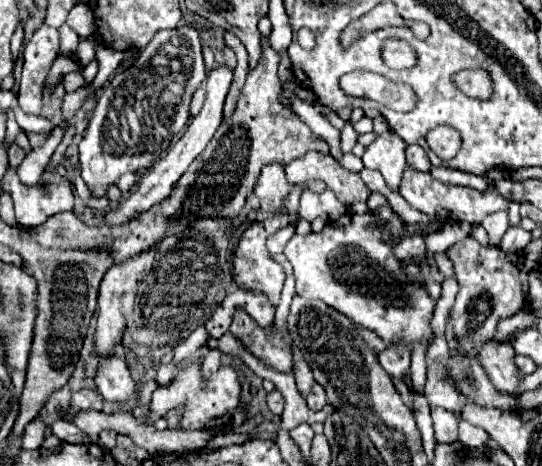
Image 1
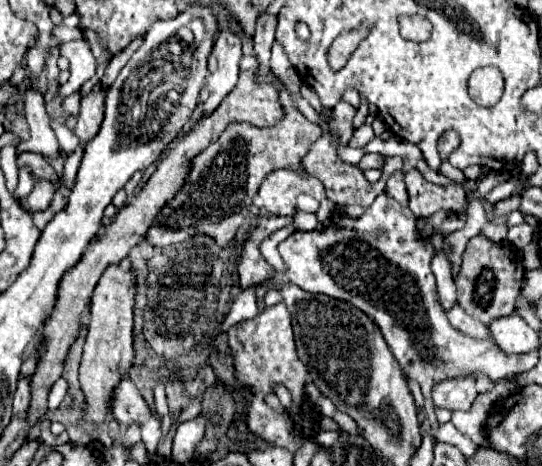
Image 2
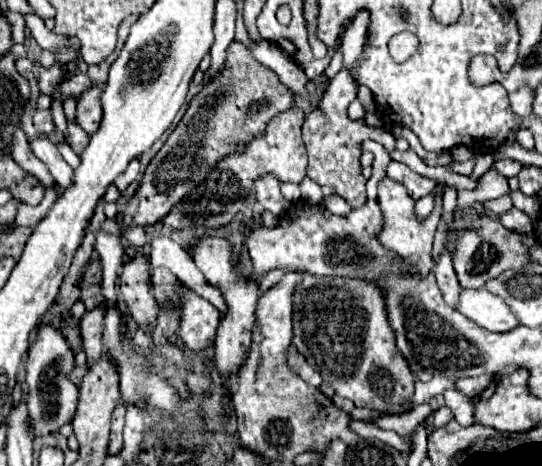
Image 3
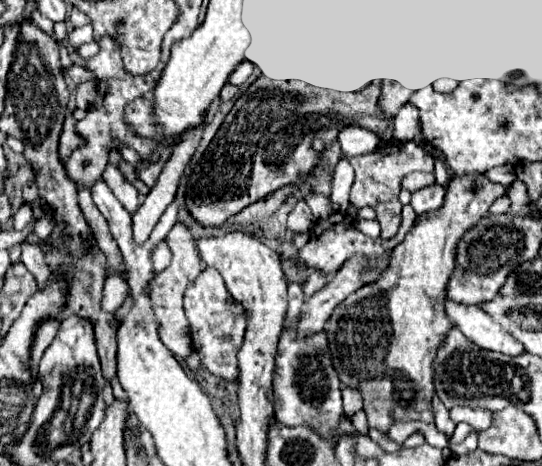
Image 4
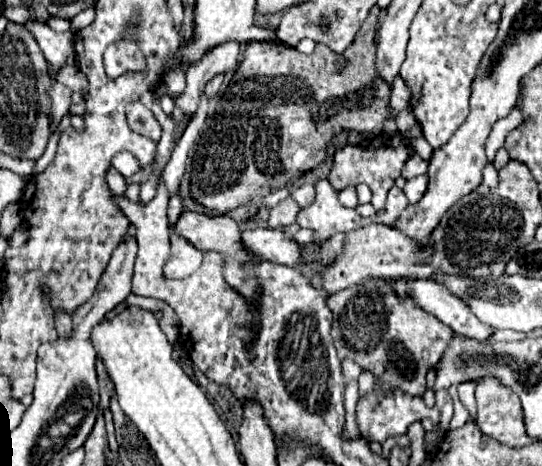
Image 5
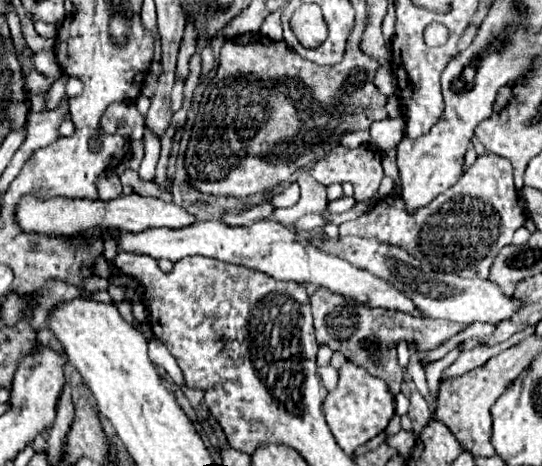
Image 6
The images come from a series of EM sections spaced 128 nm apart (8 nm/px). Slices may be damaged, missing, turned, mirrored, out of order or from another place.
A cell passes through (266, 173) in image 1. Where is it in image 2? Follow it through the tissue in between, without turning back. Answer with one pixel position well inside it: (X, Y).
(279, 193)

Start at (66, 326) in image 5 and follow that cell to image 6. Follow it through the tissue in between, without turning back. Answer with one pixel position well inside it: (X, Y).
(46, 338)

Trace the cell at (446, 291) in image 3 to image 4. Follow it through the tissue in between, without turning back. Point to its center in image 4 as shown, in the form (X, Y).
(482, 265)

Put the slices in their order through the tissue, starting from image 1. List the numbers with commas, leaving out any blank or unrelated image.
1, 2, 3, 4, 5, 6

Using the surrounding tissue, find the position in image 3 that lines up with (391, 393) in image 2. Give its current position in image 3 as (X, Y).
(388, 382)

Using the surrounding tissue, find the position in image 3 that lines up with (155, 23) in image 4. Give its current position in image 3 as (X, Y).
(113, 10)

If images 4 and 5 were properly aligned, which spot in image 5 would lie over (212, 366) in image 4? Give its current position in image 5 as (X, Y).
(207, 364)

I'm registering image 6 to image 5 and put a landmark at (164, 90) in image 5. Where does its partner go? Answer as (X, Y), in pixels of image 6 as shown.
(143, 88)

